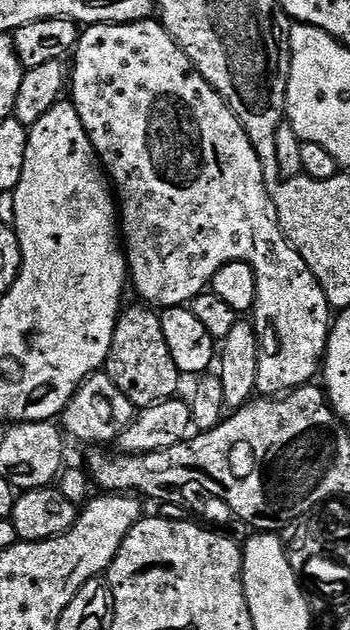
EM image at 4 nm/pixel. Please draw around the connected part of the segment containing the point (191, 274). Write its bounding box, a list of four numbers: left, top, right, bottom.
[71,19,331,399]

